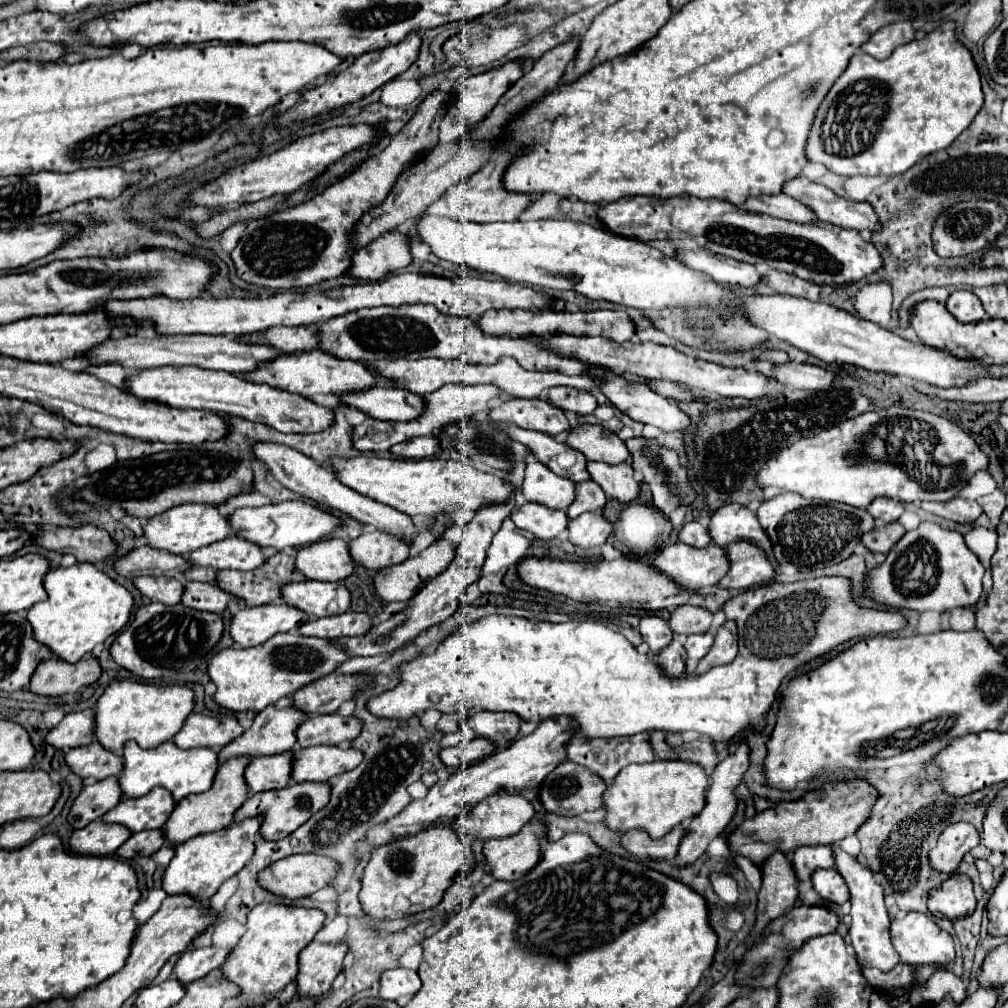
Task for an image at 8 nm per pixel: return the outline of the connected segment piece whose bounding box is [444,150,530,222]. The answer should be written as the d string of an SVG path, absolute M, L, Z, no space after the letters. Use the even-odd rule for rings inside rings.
M500 150L498 158L492 158L486 166L482 166L478 172L474 172L466 182L460 182L458 186L452 186L444 198L450 208L452 220L472 220L472 222L510 222L516 220L526 206L530 204L530 194L516 194L502 186L502 176L506 172L506 166L510 160L514 160L514 150Z

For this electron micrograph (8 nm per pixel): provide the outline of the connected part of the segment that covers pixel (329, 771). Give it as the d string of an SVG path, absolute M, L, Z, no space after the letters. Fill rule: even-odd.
M312 746L312 748L294 748L292 760L292 780L294 782L326 782L332 776L354 770L358 762L362 762L362 752L354 748L338 748L338 746Z

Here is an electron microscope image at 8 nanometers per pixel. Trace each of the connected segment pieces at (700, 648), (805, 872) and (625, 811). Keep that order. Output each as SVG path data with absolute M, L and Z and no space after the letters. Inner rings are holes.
M706 632L706 634L692 634L688 636L684 648L688 652L688 658L690 660L700 660L708 654L708 650L712 648L712 642L714 642L714 634L712 632Z
M802 846L794 850L792 866L800 882L810 882L814 870L834 868L834 852L830 846Z
M660 760L660 762L650 762L650 764L626 766L602 794L602 802L604 802L602 806L606 810L604 824L614 832L626 832L626 830L638 828L638 830L648 832L648 836L654 840L662 838L674 826L682 824L682 820L694 818L696 814L702 812L706 788L708 788L708 774L698 764L690 764L682 760Z

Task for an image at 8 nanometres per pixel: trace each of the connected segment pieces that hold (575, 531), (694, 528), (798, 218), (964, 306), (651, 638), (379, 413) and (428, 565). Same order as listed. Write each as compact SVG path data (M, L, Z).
M586 512L568 522L568 532L572 544L582 548L592 548L592 546L602 546L608 540L612 524L598 512Z
M692 520L692 522L686 522L678 534L678 538L692 546L692 548L706 548L710 544L710 536L708 536L708 528L704 528L700 522Z
M776 194L776 196L766 196L766 198L750 198L750 202L746 202L746 208L750 212L762 212L762 214L792 220L792 222L816 222L814 210L810 210L806 204L794 200L786 194Z
M956 290L946 300L948 312L960 320L960 322L978 322L986 318L986 312L982 310L982 302L978 302L976 294L970 290Z
M644 616L640 620L640 634L642 642L646 642L654 654L664 650L672 642L670 626L658 616Z
M376 386L374 390L366 390L366 394L346 394L342 402L364 410L368 416L374 416L378 420L396 422L416 420L426 408L420 394L398 386Z
M440 538L438 542L430 544L426 550L422 550L418 556L404 560L402 564L396 566L388 566L384 570L378 570L374 576L374 590L376 590L376 598L390 604L390 602L406 602L410 600L430 578L436 578L442 570L446 570L446 566L450 566L450 562L454 560L454 544Z

